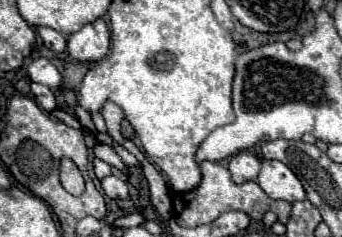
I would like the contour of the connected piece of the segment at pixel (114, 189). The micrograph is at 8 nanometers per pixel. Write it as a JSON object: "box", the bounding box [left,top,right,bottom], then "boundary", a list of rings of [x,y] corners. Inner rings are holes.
{"box":[101,175,129,199],"boundary":[[[109,175],[107,179],[101,181],[101,187],[103,191],[111,197],[111,199],[127,199],[129,197],[129,189],[127,189],[127,183],[115,175]]]}

